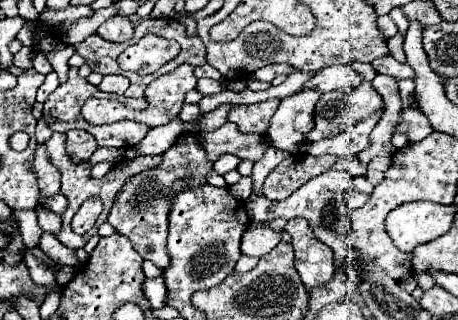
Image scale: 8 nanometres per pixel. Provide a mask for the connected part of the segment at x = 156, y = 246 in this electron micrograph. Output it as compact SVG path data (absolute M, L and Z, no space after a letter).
M182 134L176 140L176 144L172 146L172 150L168 150L164 154L162 164L158 168L146 170L126 182L126 186L122 188L122 192L118 194L118 198L110 210L108 222L132 242L134 250L144 260L150 260L160 270L166 270L170 266L170 256L166 250L166 236L168 236L166 212L168 212L170 202L174 200L170 196L170 184L174 184L174 180L178 180L178 178L190 176L188 188L202 186L202 184L206 184L206 174L210 170L212 170L210 160L206 160L206 152L202 152L202 144L198 144L196 134Z

